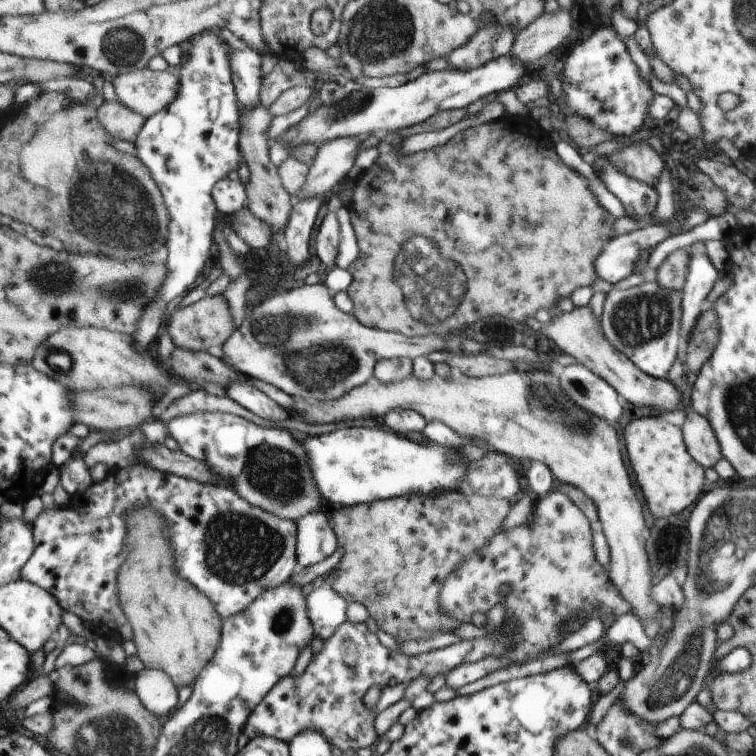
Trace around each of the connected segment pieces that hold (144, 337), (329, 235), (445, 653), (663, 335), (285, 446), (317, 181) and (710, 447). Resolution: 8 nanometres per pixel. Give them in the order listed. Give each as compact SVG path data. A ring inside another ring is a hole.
M203 31L201 33L194 34L193 37L189 37L185 43L181 46L181 55L179 63L179 75L178 75L178 92L177 96L173 98L173 102L167 105L165 109L159 110L151 117L147 117L144 120L143 126L140 131L136 134L136 139L134 141L135 154L137 158L147 167L150 174L153 176L154 182L158 185L158 189L162 191L162 197L166 201L167 210L170 213L170 224L169 229L167 229L167 242L164 242L165 248L167 248L167 258L165 260L165 268L167 270L166 280L159 287L158 294L153 301L147 303L145 308L143 308L143 314L140 317L136 329L130 335L134 338L136 345L138 347L143 347L147 350L147 346L151 344L151 340L155 338L155 332L159 328L159 321L165 319L166 315L170 311L171 305L173 305L181 296L183 296L187 291L189 291L200 279L201 269L207 261L209 254L209 248L211 246L211 230L213 230L213 218L215 218L215 204L214 200L211 200L212 196L209 196L209 192L213 192L214 185L219 182L219 180L224 179L228 172L235 171L238 164L241 162L241 150L238 146L238 134L239 134L239 112L237 105L237 95L234 93L233 78L230 71L230 53L232 52L231 47L221 40L215 34L209 31Z
M327 211L313 240L313 250L315 250L316 258L323 268L329 270L333 267L333 259L337 254L339 242L340 228L332 211Z
M346 620L343 621L337 628L333 631L333 634L322 642L321 649L317 654L313 656L313 658L309 661L309 664L303 669L303 672L297 676L295 675L287 675L282 680L279 680L273 688L271 688L270 692L266 694L265 697L262 698L261 701L258 702L258 705L255 706L253 712L251 712L249 716L249 720L246 721L246 724L242 730L242 732L247 736L248 740L253 737L258 736L270 736L276 739L281 739L283 742L289 742L289 739L294 737L294 734L297 734L299 731L303 729L311 727L316 731L319 731L330 743L333 743L339 750L349 750L349 748L359 749L359 748L367 748L373 740L375 740L375 732L373 732L373 718L375 718L375 713L391 706L394 702L397 702L401 696L403 696L405 688L407 685L412 681L415 680L417 677L424 677L425 679L431 679L433 676L437 676L437 674L443 674L446 676L449 670L453 670L455 666L459 666L459 664L463 664L463 662L475 662L477 660L481 660L486 656L493 656L493 657L500 657L505 656L508 654L510 650L510 643L512 642L512 634L511 633L499 633L496 638L492 637L491 635L484 635L480 637L471 638L471 640L459 640L455 644L450 644L449 646L445 646L445 648L440 649L433 649L421 654L416 654L413 656L407 656L402 654L395 654L395 652L391 652L386 647L383 647L379 641L377 640L376 635L371 634L371 632L367 631L367 628L363 623L352 624L347 622ZM371 686L380 686L381 693L379 700L376 704L375 710L368 710L365 708L363 703L361 702L362 696L371 688Z
M643 281L641 284L624 290L609 291L602 305L600 322L607 340L631 359L636 368L656 379L665 379L675 356L677 356L677 340L679 340L679 318L682 318L681 292L662 287L653 281Z
M194 412L175 417L165 426L185 456L202 462L215 481L228 485L228 489L235 491L235 494L245 499L245 502L250 503L252 507L293 522L305 517L307 513L319 512L321 498L312 477L308 454L301 436L285 429L257 426L254 422L249 422L240 416L222 412Z
M363 136L337 137L317 146L301 192L292 201L317 195L326 199L331 188L347 176L363 139Z
M692 408L685 412L682 439L691 458L701 466L712 468L722 457L711 425Z

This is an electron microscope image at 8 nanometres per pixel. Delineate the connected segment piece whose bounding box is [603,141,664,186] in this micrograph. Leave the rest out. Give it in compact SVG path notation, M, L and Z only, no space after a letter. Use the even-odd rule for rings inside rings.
M644 141L627 145L626 148L603 158L615 168L623 170L623 173L653 186L664 168L661 157Z

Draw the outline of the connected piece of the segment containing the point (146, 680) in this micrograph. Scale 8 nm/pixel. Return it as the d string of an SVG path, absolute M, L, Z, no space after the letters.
M143 667L135 674L133 688L141 704L158 717L169 714L179 704L177 688L162 670Z

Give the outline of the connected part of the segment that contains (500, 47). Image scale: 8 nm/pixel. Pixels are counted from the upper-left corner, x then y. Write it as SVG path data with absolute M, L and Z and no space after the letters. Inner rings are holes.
M499 23L478 28L465 45L447 54L448 68L474 69L497 57L509 55L517 33L513 27Z

